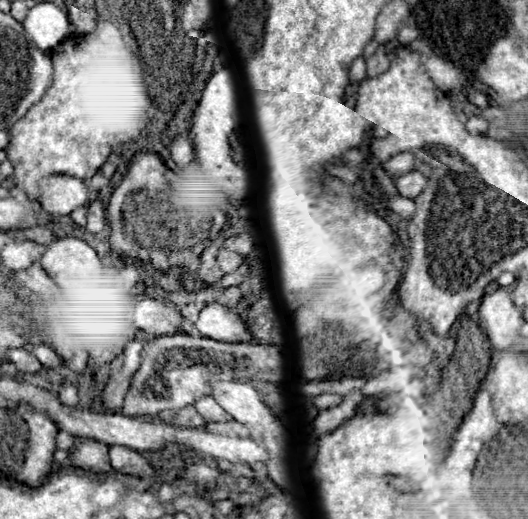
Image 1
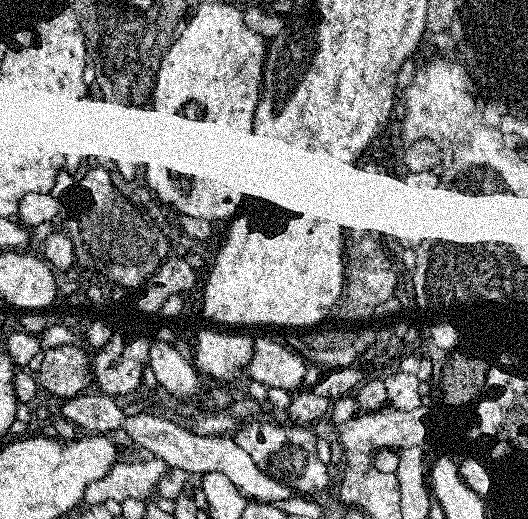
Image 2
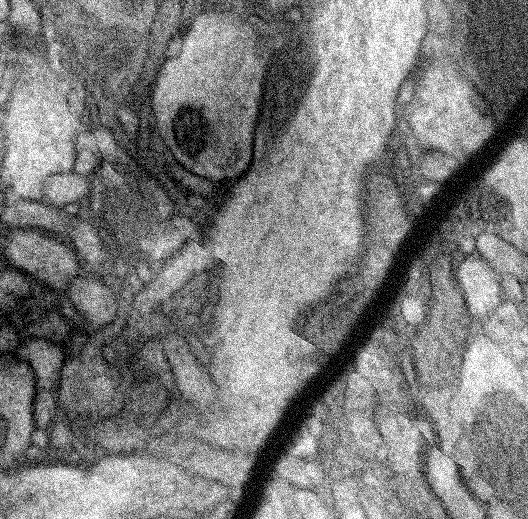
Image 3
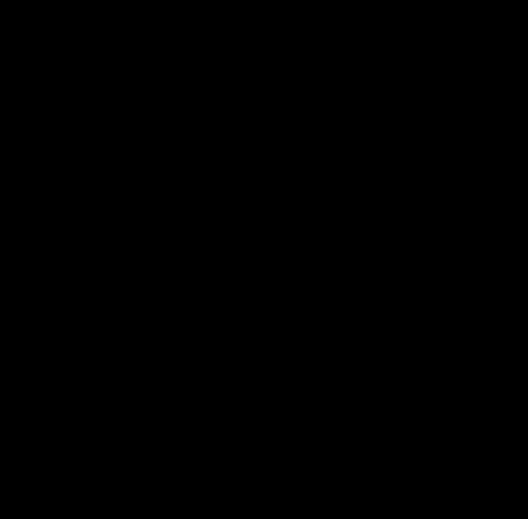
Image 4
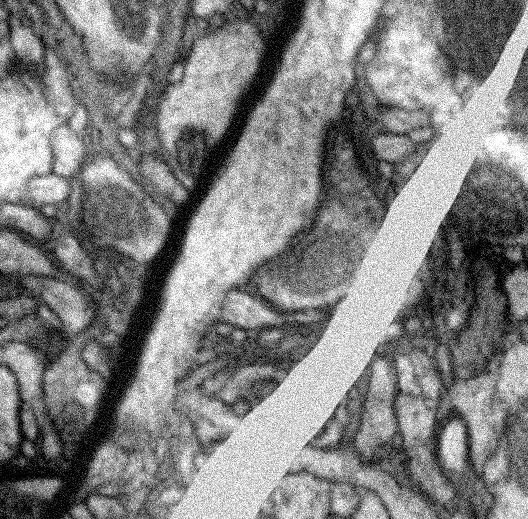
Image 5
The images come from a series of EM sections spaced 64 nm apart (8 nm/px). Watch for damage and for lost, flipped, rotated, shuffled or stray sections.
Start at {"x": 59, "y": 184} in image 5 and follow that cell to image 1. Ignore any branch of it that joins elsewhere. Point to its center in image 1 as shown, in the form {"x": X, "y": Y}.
{"x": 61, "y": 193}

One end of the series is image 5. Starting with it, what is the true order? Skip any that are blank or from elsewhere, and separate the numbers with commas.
5, 3, 2, 1

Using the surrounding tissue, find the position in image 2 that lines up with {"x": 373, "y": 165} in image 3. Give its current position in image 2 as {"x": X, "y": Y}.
{"x": 370, "y": 153}

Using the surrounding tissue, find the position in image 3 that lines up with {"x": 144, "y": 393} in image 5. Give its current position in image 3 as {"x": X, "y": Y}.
{"x": 233, "y": 424}

